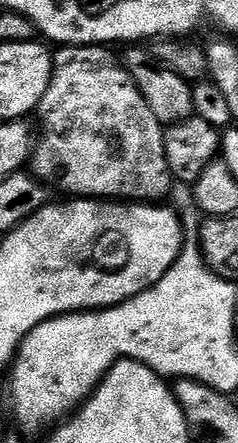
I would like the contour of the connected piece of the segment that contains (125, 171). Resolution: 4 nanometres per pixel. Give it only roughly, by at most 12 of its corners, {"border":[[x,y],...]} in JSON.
{"border":[[110,47],[55,52],[33,168],[159,202],[165,124]]}

